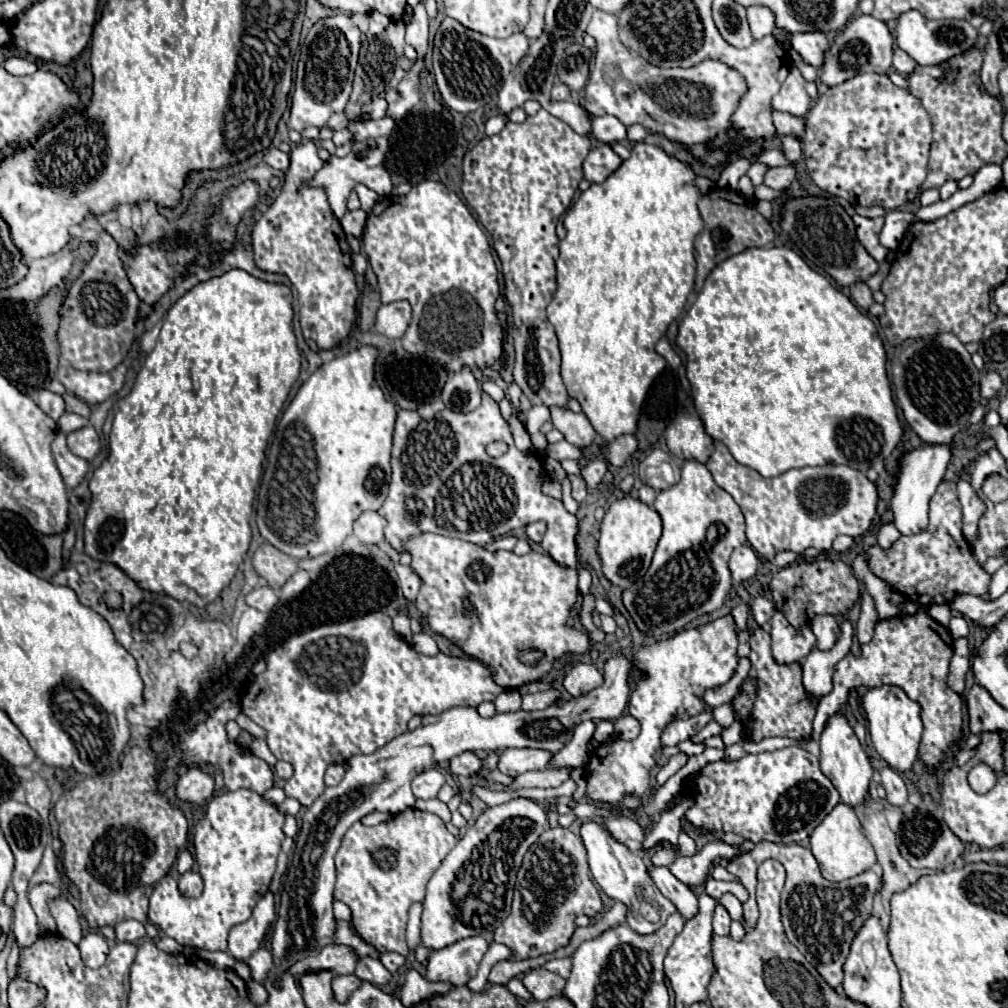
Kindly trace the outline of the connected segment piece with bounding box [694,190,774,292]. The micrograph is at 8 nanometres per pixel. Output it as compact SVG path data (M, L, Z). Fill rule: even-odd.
M712 190L700 198L698 210L704 220L704 230L694 240L694 256L698 264L694 292L700 292L704 280L708 278L708 272L712 272L712 268L716 268L720 260L726 260L736 252L744 252L744 248L768 246L774 240L774 230L768 224L768 220L760 212L756 212L750 206L750 202L742 198L738 192L732 192L730 198L728 190Z

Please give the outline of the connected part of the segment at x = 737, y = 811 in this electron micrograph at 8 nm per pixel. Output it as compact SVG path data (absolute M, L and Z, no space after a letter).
M790 746L774 752L760 752L748 754L736 762L712 762L704 766L698 774L688 780L686 794L696 800L696 806L686 812L686 820L702 830L716 830L716 832L734 832L744 836L746 840L760 842L776 842L776 844L802 844L808 846L808 838L812 830L840 804L840 796L832 782L820 772L820 762L814 754L804 750L802 746Z

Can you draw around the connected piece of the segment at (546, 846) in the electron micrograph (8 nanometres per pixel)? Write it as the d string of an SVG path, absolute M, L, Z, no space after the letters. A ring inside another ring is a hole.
M562 826L550 828L526 852L518 870L510 916L496 928L494 940L510 946L514 960L534 958L568 944L576 928L574 916L596 916L600 910L602 900L588 876L586 848L580 836Z

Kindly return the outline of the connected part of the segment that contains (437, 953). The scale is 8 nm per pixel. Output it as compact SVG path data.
M472 936L458 940L452 946L434 950L428 958L428 980L452 982L464 986L478 970L482 956L488 950L488 942L482 936Z

